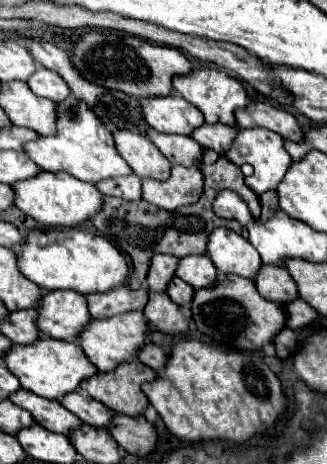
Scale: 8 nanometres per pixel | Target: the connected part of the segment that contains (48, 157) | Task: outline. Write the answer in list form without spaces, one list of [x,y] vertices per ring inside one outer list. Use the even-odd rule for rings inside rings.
[[[68,96],[64,102],[56,104],[56,134],[40,136],[24,144],[24,152],[32,162],[48,172],[68,172],[78,180],[96,184],[102,178],[132,174],[130,166],[118,156],[112,132],[88,110],[86,102],[80,102],[76,96]]]

